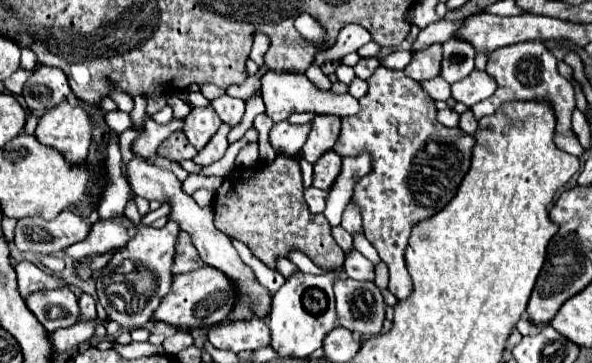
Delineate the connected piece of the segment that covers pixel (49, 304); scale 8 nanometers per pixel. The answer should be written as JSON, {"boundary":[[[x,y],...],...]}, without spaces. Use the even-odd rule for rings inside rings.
{"boundary":[[[69,287],[31,293],[25,301],[29,311],[39,319],[39,323],[49,333],[55,333],[57,329],[65,329],[79,319],[77,297],[71,293]]]}

